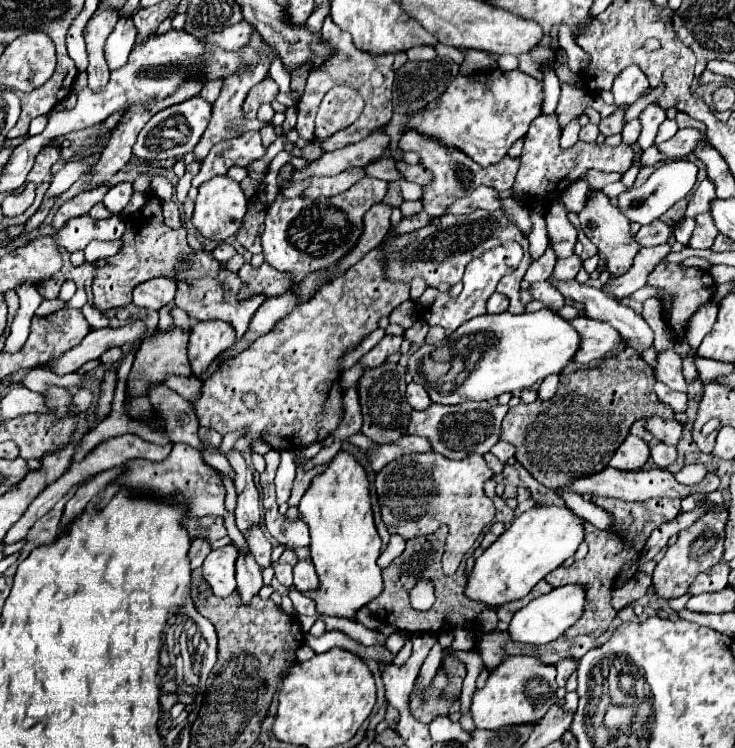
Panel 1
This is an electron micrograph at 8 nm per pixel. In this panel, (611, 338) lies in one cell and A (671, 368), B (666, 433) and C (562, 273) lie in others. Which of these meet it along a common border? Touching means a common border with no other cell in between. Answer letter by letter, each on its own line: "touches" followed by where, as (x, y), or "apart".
A: apart
B: apart
C: apart

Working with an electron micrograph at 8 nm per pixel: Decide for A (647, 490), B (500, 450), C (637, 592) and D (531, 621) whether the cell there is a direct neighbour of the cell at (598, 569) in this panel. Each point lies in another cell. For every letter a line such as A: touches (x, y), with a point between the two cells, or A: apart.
A: touches (635, 501)
B: apart
C: touches (612, 599)
D: touches (582, 607)

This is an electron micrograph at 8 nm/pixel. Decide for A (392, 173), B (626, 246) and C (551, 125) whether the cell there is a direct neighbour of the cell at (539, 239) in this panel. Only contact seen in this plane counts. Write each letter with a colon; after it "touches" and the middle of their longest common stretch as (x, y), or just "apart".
A: apart
B: apart
C: touches (537, 208)

